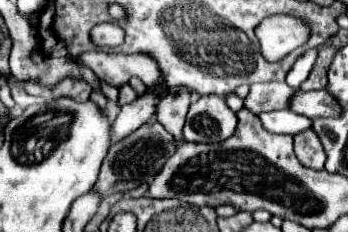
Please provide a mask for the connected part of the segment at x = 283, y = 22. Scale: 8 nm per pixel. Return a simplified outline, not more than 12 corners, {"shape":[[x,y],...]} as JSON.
{"shape":[[292,16],[256,28],[272,62],[302,46],[310,28]]}

